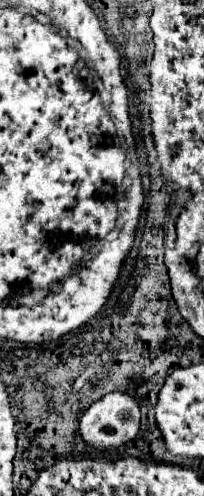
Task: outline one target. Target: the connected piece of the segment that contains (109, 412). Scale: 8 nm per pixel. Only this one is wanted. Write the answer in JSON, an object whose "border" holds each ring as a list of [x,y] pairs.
{"border":[[[107,394],[83,414],[79,432],[81,432],[81,438],[87,446],[91,446],[95,450],[115,450],[115,448],[121,448],[121,446],[133,442],[133,438],[139,432],[139,418],[141,418],[139,406],[131,396]]]}

